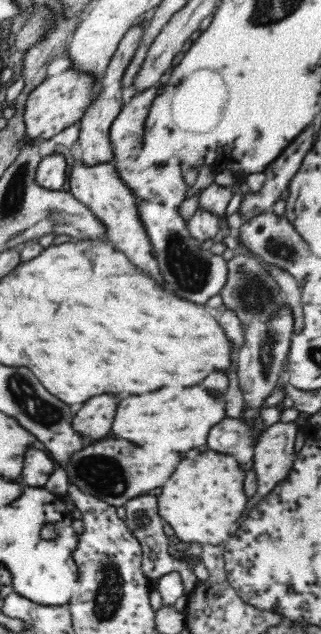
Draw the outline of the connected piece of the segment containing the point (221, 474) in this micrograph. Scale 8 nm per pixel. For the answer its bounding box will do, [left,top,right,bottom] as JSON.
[158,450,246,547]

